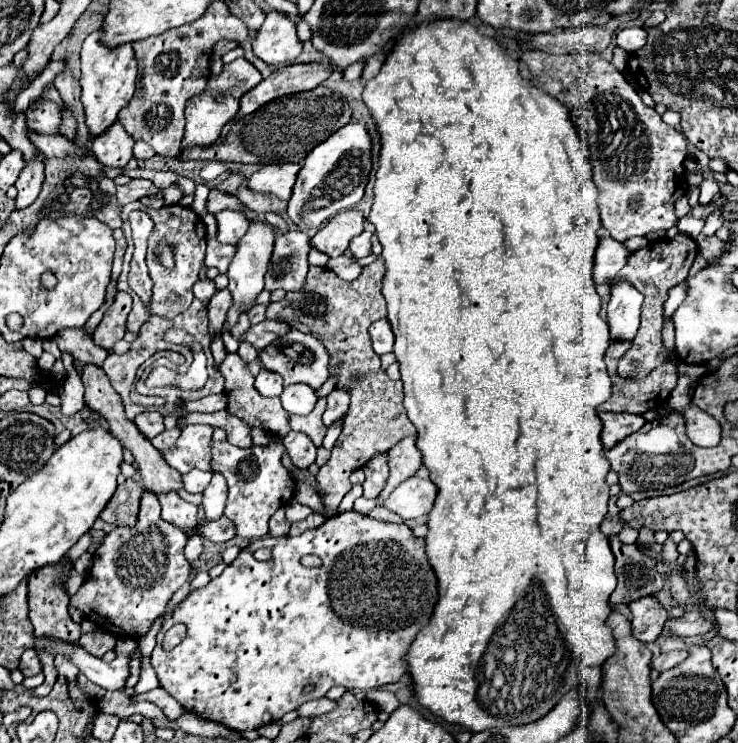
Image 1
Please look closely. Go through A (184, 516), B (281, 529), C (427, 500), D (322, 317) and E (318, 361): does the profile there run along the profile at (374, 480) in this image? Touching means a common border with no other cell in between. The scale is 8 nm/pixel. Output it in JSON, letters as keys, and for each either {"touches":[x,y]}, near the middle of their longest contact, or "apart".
{"A":"apart","B":"apart","C":{"touches":[369,498]},"D":{"touches":[373,457]},"E":"apart"}

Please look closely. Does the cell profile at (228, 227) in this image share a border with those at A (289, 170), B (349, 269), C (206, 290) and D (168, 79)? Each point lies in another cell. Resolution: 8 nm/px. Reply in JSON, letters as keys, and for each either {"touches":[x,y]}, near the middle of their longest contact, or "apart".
{"A":"apart","B":"apart","C":"apart","D":"apart"}

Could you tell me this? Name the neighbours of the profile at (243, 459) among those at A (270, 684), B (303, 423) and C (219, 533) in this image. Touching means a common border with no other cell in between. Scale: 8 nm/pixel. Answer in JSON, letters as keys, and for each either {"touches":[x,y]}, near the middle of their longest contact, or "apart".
{"A":{"touches":[259,537]},"B":"apart","C":{"touches":[232,521]}}

